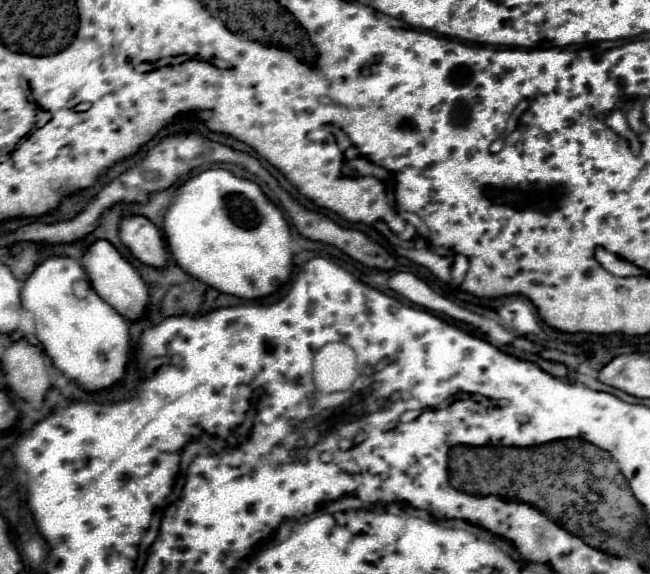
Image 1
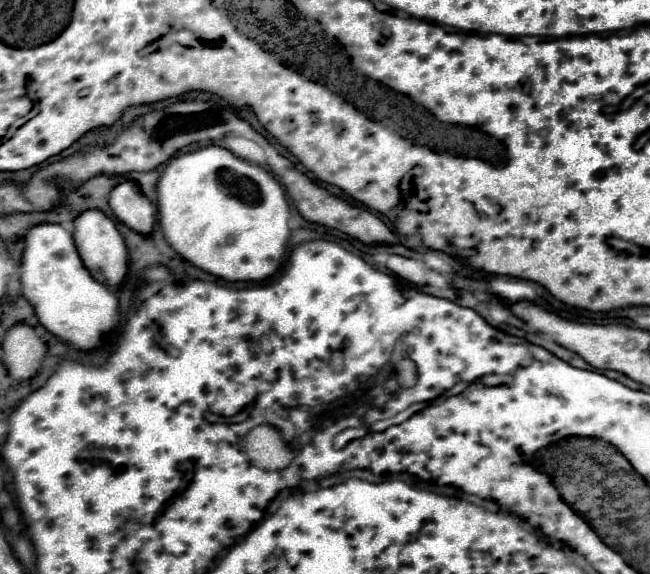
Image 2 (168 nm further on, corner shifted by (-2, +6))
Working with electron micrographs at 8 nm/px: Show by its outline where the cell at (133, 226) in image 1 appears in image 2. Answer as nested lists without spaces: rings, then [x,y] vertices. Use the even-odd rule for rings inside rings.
[[[124,180],[114,186],[108,204],[114,216],[136,232],[148,234],[156,222],[154,204],[140,192],[140,186],[134,180]]]

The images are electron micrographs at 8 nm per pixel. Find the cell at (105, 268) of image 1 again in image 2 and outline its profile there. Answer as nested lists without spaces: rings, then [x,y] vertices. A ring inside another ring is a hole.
[[[84,210],[80,216],[74,218],[72,226],[74,226],[74,242],[80,252],[80,258],[84,260],[84,266],[102,284],[118,286],[128,272],[128,250],[116,224],[102,210]]]

